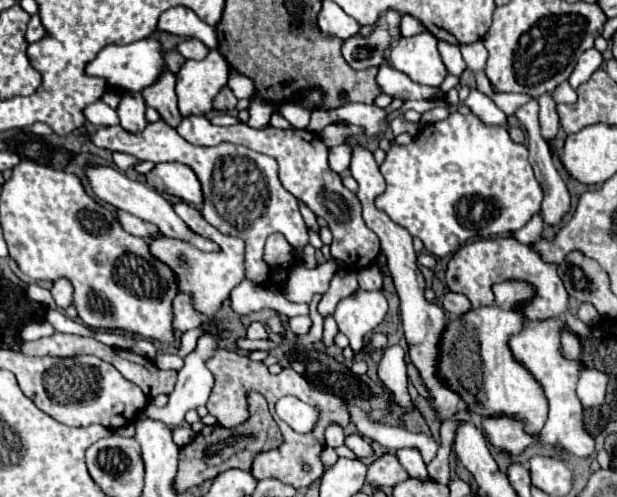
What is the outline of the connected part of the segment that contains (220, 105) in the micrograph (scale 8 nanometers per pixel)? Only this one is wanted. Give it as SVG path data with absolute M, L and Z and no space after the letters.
M225 85L213 99L213 109L217 111L233 111L237 107L237 97L233 95L233 91Z

